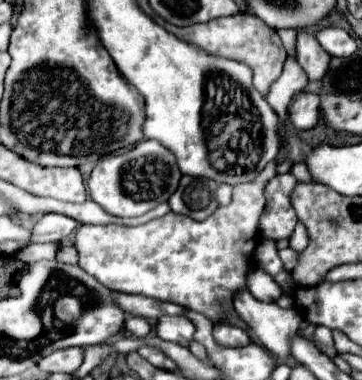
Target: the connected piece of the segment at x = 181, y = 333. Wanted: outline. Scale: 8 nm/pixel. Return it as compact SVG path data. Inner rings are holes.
M160 317L158 319L158 337L164 339L164 341L172 341L172 343L178 343L182 347L188 347L190 341L194 339L194 323L190 323L190 319L186 317Z

